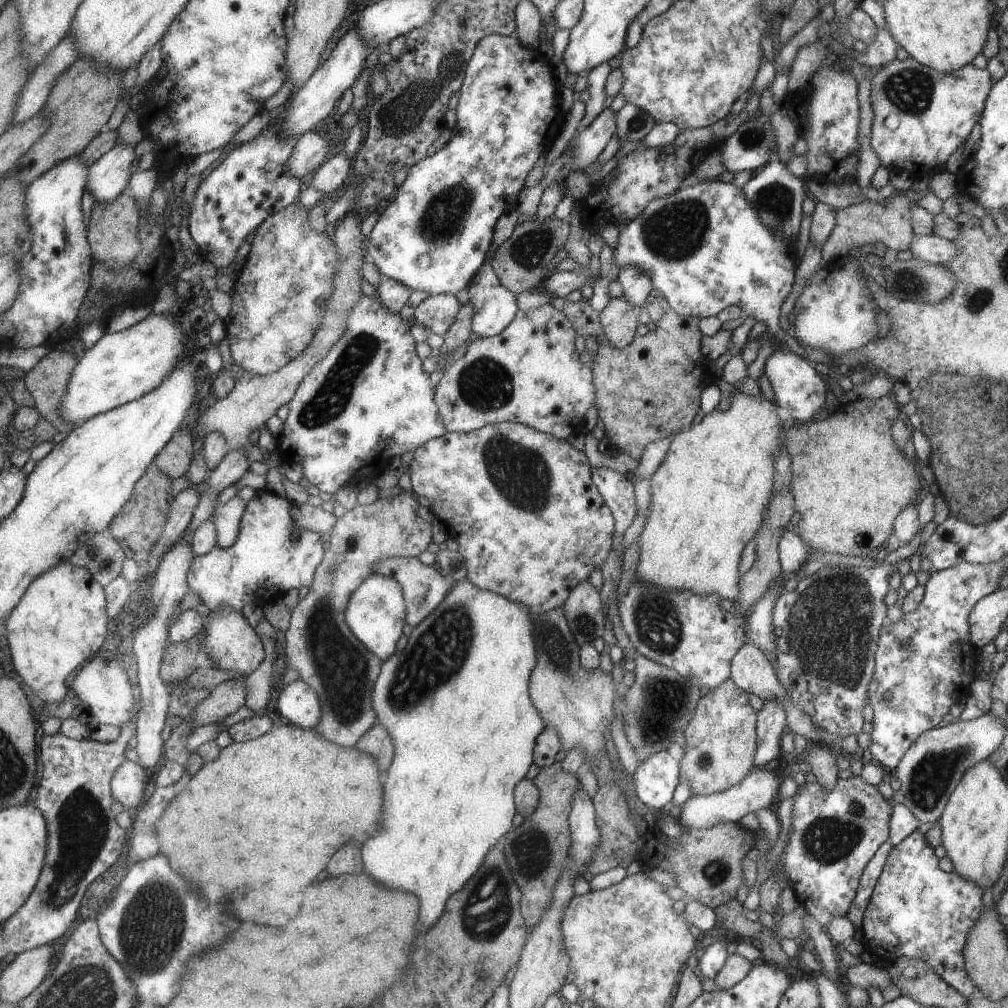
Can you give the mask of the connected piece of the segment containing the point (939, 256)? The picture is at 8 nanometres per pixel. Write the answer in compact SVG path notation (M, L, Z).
M937 235L914 236L909 250L912 252L913 258L934 265L944 265L958 253L951 241L939 238Z

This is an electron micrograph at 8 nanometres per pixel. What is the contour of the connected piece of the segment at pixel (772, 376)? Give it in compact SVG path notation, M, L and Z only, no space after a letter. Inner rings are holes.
M790 347L785 352L783 350L773 352L766 358L763 370L773 389L776 404L783 410L787 410L791 418L805 423L815 414L819 414L819 410L825 402L825 382L813 370L809 361L801 360L795 355L793 348ZM813 396L817 396L817 398L813 398Z

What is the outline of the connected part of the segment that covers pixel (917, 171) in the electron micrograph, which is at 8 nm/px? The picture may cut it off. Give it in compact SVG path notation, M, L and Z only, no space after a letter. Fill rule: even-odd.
M909 56L905 60L893 59L870 79L869 100L873 113L870 126L871 150L887 170L905 170L912 180L931 177L931 172L939 172L939 166L969 136L971 126L983 116L983 100L991 92L989 88L992 86L987 69L973 68L971 63L951 73L942 73Z

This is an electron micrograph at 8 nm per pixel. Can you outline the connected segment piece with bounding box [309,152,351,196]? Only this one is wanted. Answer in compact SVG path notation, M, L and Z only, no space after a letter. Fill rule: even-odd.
M339 152L327 162L322 162L313 174L309 186L323 192L324 196L337 188L342 188L343 180L349 178L351 172L351 161L347 160L344 154L344 152Z

